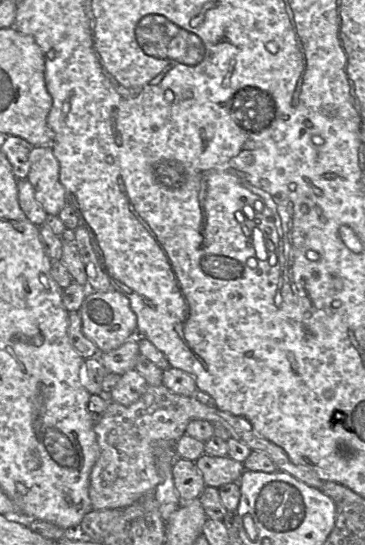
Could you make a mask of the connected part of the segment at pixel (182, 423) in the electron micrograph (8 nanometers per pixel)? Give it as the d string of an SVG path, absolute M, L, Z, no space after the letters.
M164 384L158 386L148 385L145 393L131 405L125 406L115 401L108 402L103 416L94 424L100 454L89 477L89 498L92 509L124 509L144 497L152 496L153 491L160 482L154 462L154 443L158 440L178 442L179 438L186 434L186 427L192 420L206 420L211 423L221 424L229 431L231 437L247 445L251 450L263 451L268 454L278 470L292 475L311 487L320 490L322 484L326 482L317 477L314 472L294 464L281 447L258 435L251 423L245 418L221 411L216 407L208 407L199 402L194 396L176 394Z

